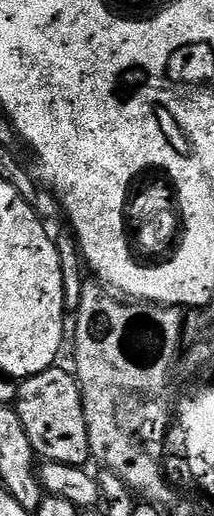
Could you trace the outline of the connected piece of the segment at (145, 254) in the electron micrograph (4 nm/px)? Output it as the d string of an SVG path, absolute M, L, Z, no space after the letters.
M170 167L151 170L148 177L131 181L124 196L124 230L122 243L126 243L126 260L142 271L162 271L178 259L178 251L186 244L186 207L182 207L182 191L178 191L178 179L170 175Z

